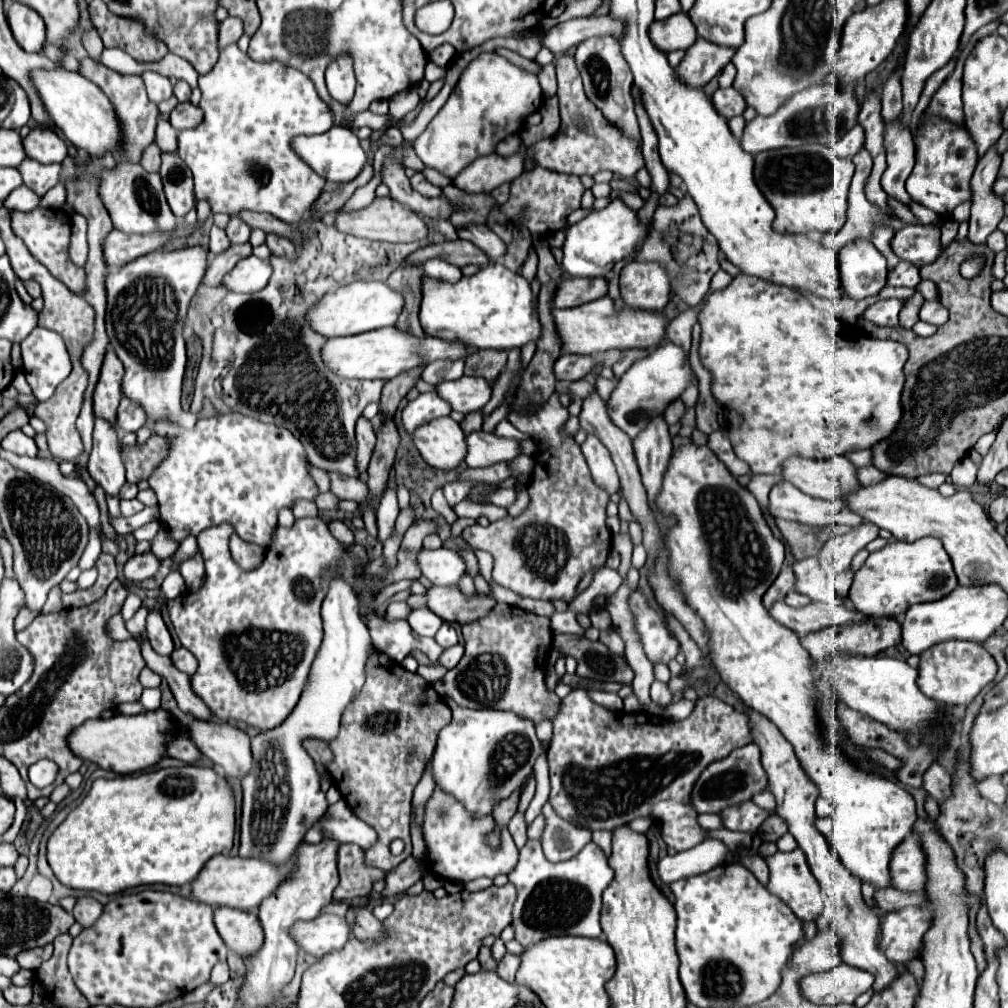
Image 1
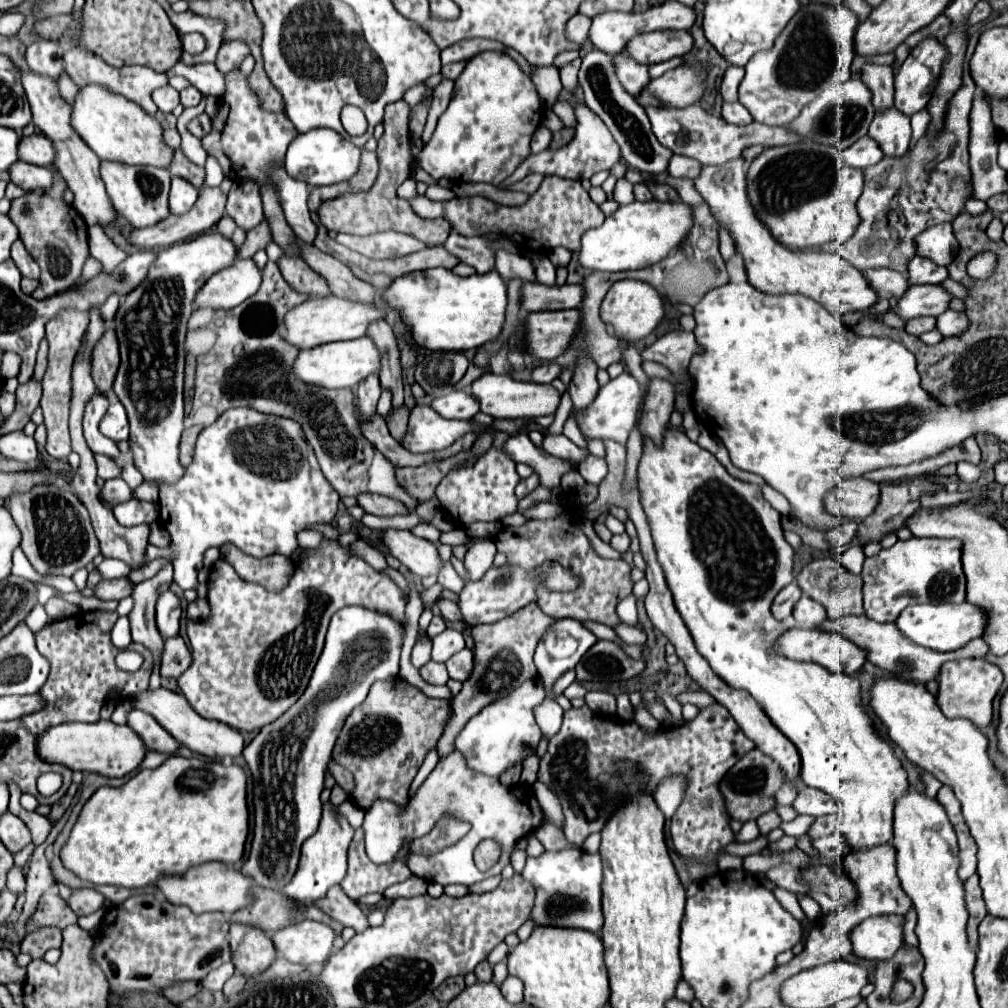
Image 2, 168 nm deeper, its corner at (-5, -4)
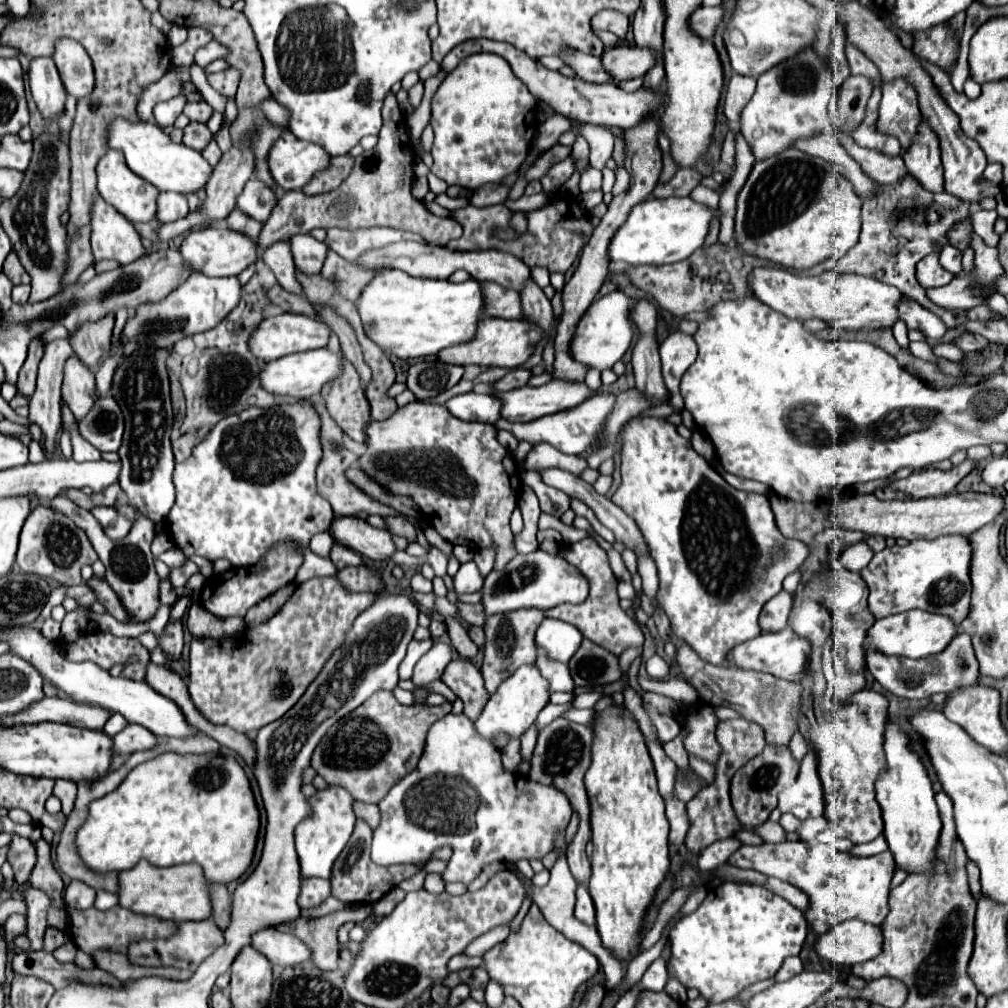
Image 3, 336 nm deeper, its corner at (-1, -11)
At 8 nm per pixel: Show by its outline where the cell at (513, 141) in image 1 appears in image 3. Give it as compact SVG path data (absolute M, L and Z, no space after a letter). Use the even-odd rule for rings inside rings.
M555 113L553 117L549 117L549 119L539 127L539 131L537 131L537 135L535 135L535 143L533 143L535 151L539 151L539 153L549 151L553 145L557 145L559 135L561 135L563 131L567 131L567 129L571 129L571 121L569 121L567 117L559 115L559 113Z

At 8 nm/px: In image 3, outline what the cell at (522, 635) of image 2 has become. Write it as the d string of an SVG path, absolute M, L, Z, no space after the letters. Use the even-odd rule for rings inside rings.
M523 609L523 611L511 611L507 615L495 615L485 621L485 657L481 665L481 675L485 679L485 689L489 695L497 691L497 687L511 677L521 665L535 663L537 651L535 651L535 631L539 623L543 621L543 611L539 609Z

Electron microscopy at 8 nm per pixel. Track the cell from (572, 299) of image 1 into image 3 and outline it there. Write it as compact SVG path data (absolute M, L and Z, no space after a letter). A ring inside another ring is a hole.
M483 283L487 295L487 315L501 319L525 319L521 297L515 289L499 287L497 283Z

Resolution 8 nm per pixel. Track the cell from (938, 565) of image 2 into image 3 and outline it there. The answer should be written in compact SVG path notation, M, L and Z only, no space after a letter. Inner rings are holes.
M943 537L933 541L915 541L905 547L885 547L881 553L875 553L873 559L865 569L859 571L863 581L869 587L869 611L875 619L883 619L887 615L921 609L927 613L941 613L955 619L957 625L967 617L969 611L969 595L971 595L971 581L969 581L969 561L971 561L971 547L967 543L967 537Z

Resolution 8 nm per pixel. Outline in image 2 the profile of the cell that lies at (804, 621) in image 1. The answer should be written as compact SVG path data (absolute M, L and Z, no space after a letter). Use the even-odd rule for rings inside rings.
M847 616L839 622L831 622L825 620L821 624L823 630L833 630L837 634L841 634L843 638L851 640L853 644L857 644L859 648L863 648L867 652L867 660L871 664L875 664L881 670L887 670L891 674L897 674L899 680L907 680L907 682L919 682L919 684L927 684L929 680L937 680L941 666L947 660L959 660L959 658L985 658L987 654L987 644L981 638L975 638L971 642L967 642L963 648L953 650L953 652L935 652L935 650L927 650L923 646L913 644L911 640L907 640L905 636L901 636L901 632L895 628L895 624L881 624L875 622L867 616Z

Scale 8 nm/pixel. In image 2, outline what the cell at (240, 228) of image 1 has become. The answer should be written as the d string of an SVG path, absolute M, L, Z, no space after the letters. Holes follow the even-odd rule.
M235 180L229 190L227 216L231 216L247 232L263 220L263 202L257 184Z

